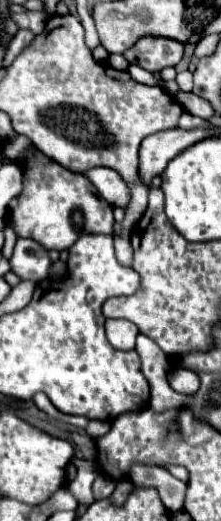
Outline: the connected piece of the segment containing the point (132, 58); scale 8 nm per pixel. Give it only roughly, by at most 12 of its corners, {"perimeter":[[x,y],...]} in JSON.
{"perimeter":[[163,38],[137,40],[123,52],[149,72],[175,66],[183,44]]}

